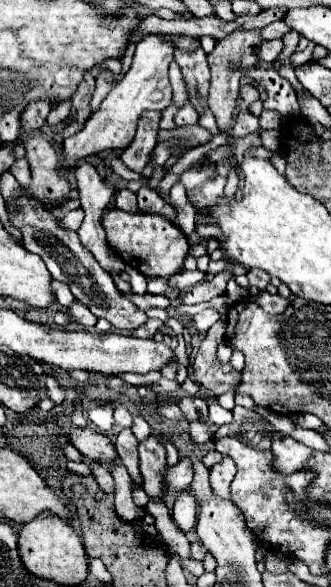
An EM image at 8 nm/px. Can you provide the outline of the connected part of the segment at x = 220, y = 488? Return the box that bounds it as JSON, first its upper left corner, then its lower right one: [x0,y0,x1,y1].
[209,457,237,499]

